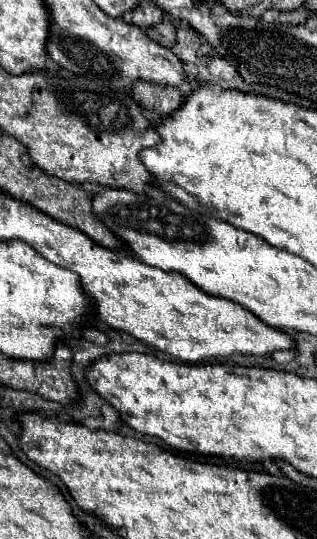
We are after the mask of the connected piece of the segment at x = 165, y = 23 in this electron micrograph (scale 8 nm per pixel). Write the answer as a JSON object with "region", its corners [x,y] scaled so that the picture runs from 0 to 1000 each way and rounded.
{"region":[[[521,32],[502,46],[464,50],[457,61],[464,61],[464,69],[476,69],[483,76],[495,76],[514,87],[546,83],[546,76],[552,76],[552,50],[546,50],[546,43],[539,43],[533,32]]]}

